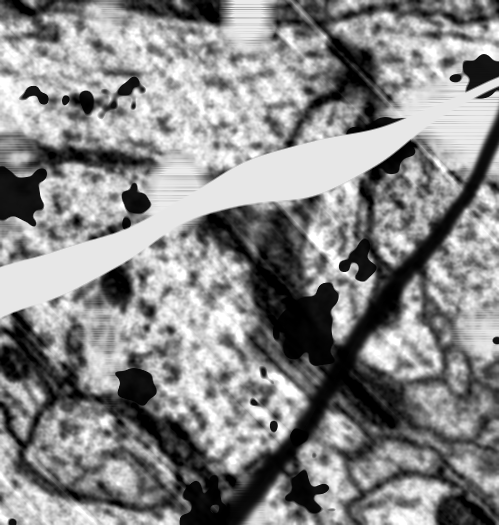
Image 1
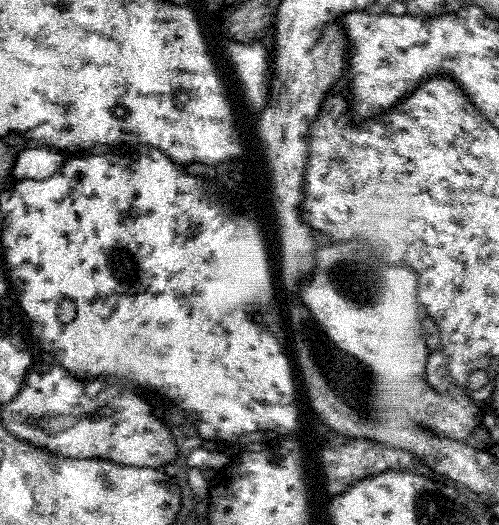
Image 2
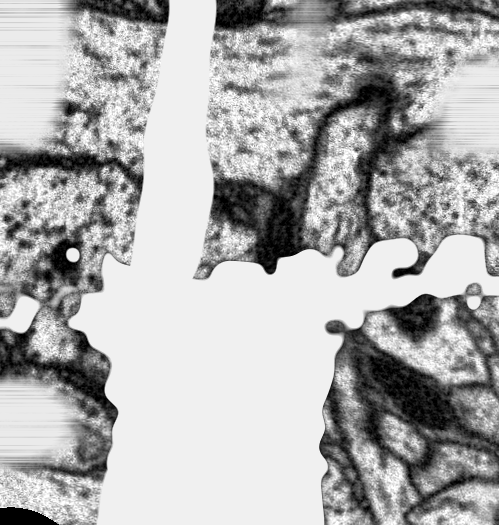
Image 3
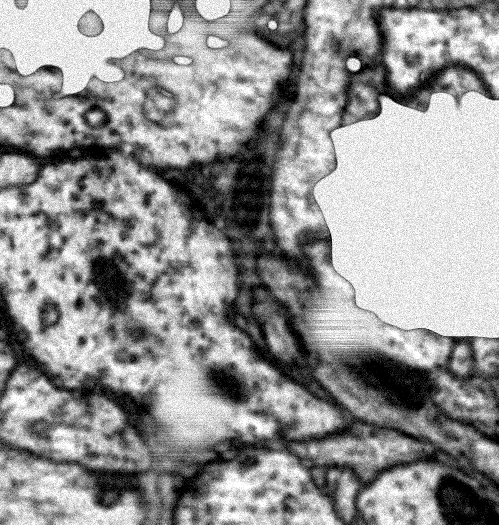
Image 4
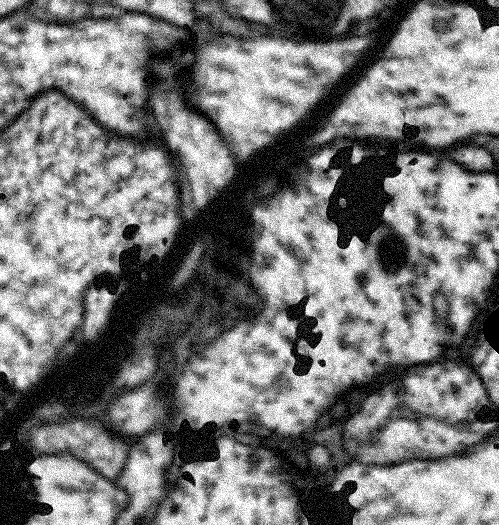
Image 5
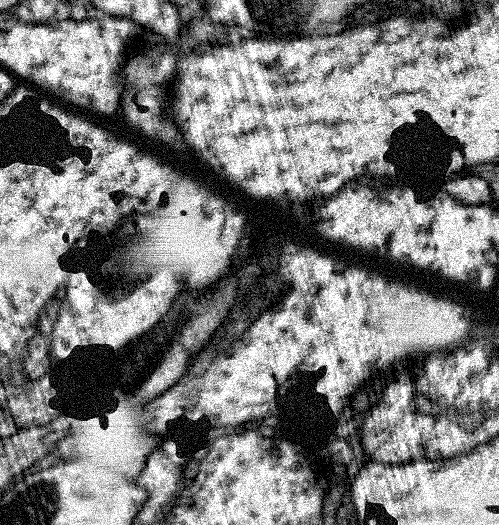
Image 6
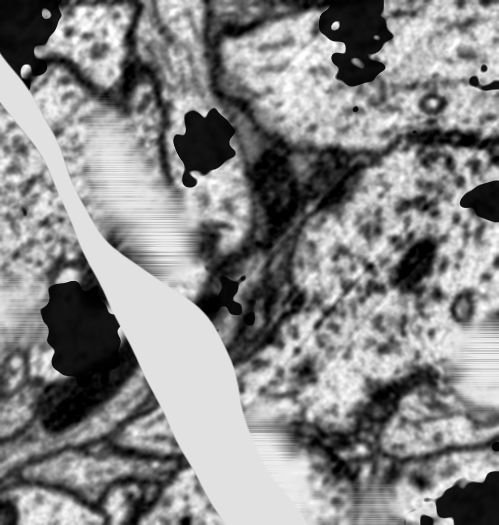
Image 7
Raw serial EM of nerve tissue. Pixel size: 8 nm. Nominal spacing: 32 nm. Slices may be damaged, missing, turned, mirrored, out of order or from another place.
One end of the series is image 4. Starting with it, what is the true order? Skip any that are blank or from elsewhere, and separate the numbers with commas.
4, 7, 2, 6, 5, 1, 3

